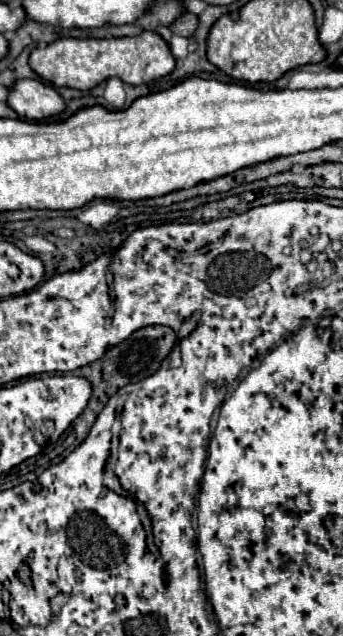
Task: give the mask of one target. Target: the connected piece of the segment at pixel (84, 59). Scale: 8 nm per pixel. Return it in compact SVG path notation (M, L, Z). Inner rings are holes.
M142 31L136 37L116 37L116 39L72 39L60 37L48 45L36 47L28 63L34 73L54 87L72 89L92 89L106 81L108 77L118 77L128 85L140 85L168 75L174 69L174 57L168 43L154 31Z

